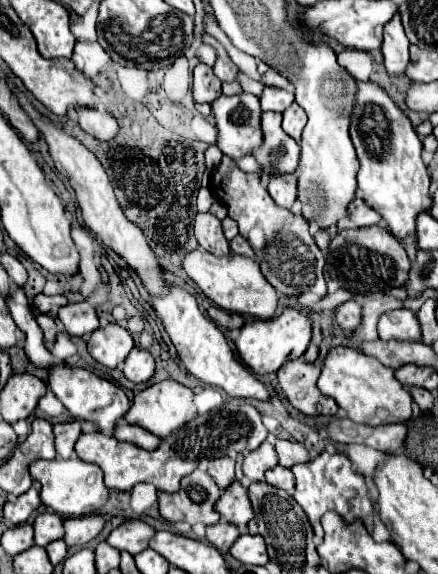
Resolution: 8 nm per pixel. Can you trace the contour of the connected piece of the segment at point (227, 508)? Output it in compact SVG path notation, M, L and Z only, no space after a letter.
M233 481L223 491L223 495L215 503L215 511L219 511L225 521L235 523L239 529L245 529L247 523L253 519L253 509L247 497L247 489L239 481Z

